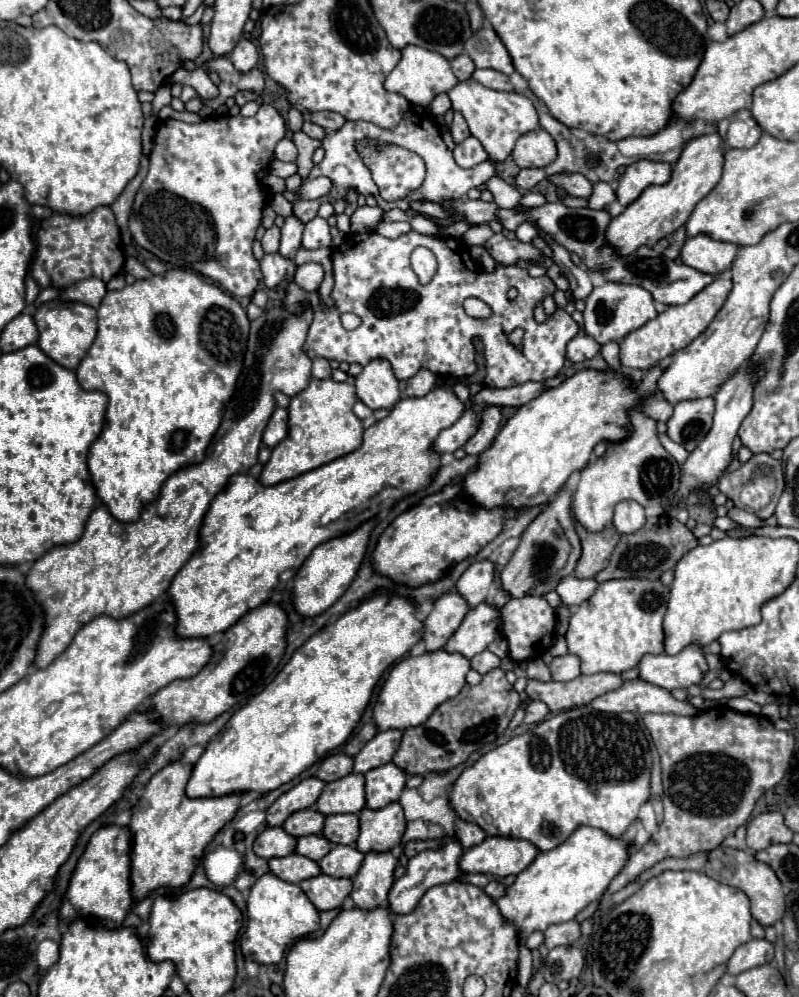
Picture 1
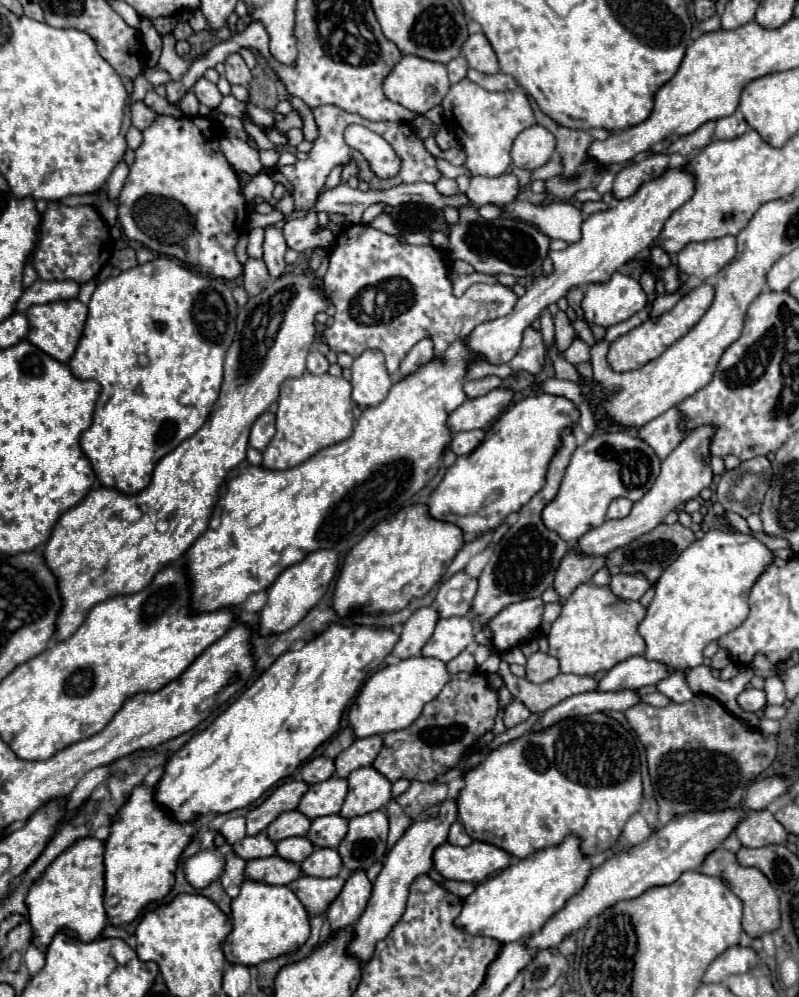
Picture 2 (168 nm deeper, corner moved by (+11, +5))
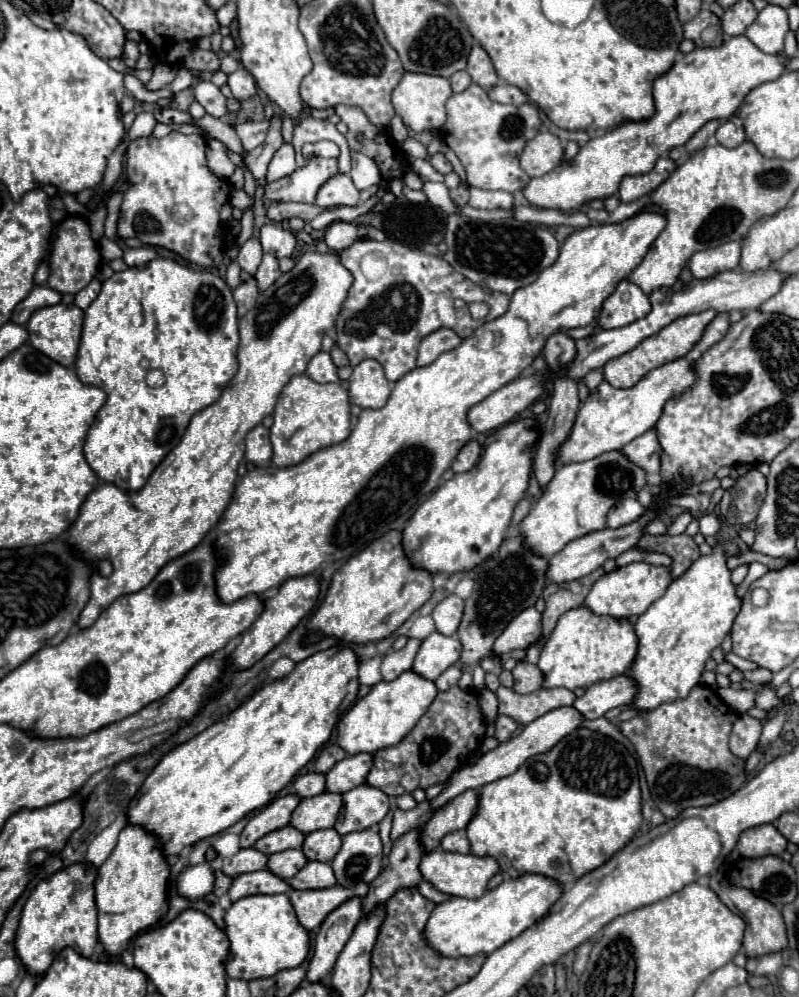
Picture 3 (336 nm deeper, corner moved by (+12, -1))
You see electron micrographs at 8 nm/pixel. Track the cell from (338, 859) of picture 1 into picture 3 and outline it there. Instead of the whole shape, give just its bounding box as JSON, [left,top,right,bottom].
[288,861,336,889]

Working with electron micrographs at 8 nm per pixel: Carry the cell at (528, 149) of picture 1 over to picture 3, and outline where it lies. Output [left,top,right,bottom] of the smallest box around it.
[520,131,564,177]

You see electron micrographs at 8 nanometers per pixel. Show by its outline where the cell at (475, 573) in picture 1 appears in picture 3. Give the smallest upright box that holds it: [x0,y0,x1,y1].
[432,595,464,635]

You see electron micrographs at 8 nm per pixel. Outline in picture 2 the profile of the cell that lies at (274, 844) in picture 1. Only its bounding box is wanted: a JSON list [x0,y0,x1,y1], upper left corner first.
[233,833,275,861]

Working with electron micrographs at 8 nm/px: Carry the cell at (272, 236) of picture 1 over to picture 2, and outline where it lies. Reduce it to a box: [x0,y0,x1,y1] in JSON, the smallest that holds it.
[247,229,263,259]

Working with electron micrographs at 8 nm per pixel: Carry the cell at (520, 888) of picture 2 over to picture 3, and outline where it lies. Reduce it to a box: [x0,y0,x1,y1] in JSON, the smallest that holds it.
[426,873,562,957]

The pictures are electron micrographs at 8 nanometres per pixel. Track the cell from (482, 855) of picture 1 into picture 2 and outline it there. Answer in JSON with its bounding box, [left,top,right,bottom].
[433,841,509,885]

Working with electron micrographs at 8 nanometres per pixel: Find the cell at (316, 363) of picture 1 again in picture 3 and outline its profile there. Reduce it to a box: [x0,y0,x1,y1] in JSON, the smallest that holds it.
[306,351,338,383]

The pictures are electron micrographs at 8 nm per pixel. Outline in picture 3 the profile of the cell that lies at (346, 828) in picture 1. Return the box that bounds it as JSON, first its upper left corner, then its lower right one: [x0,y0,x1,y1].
[302,829,342,861]

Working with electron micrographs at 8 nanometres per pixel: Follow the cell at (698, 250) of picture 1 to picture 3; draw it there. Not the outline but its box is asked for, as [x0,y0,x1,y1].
[688,241,740,279]

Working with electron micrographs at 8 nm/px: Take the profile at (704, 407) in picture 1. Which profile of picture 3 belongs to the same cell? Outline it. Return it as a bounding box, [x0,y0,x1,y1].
[622,429,662,475]

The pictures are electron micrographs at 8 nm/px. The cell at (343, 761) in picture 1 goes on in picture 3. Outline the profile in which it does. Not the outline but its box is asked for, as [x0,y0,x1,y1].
[294,773,326,797]

